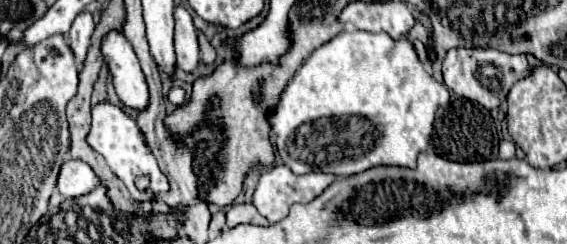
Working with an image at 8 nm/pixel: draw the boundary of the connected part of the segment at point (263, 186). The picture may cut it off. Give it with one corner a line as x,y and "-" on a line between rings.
276,165
276,167
272,167
272,169
268,169
266,173
260,175
256,191
254,191
254,205
260,211
260,215
264,215
270,223
276,223
276,221
282,221
288,215
288,209
290,209
292,203
310,203
330,183
334,183
334,179
336,179
336,175
316,173
316,171
310,171
308,175
296,175
296,173
292,173
290,167

